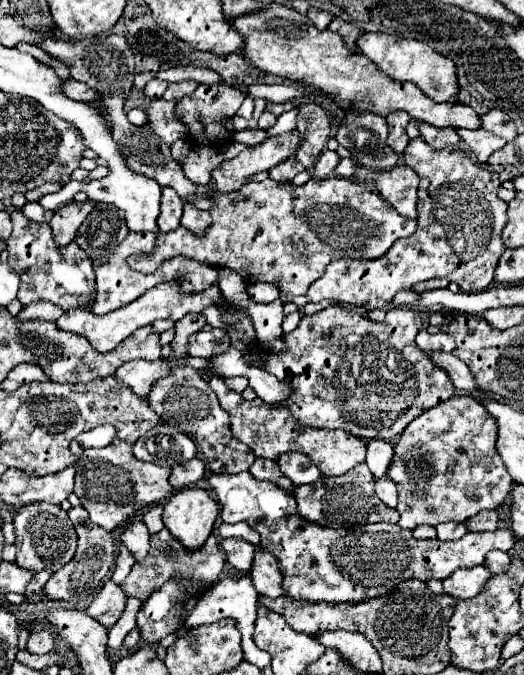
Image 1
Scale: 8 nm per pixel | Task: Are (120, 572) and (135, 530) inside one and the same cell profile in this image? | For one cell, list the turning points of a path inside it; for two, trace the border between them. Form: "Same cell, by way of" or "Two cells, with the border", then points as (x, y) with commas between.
Two cells, with the border (120, 543), (128, 546), (128, 549), (132, 552), (132, 555), (134, 555), (135, 557), (135, 562)

